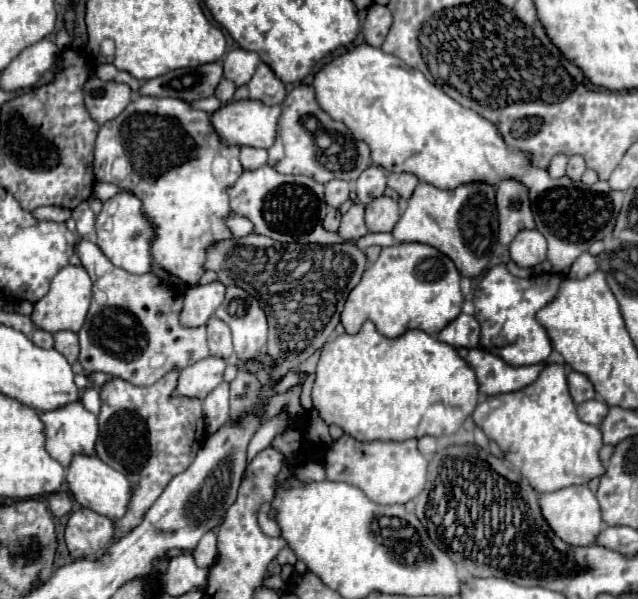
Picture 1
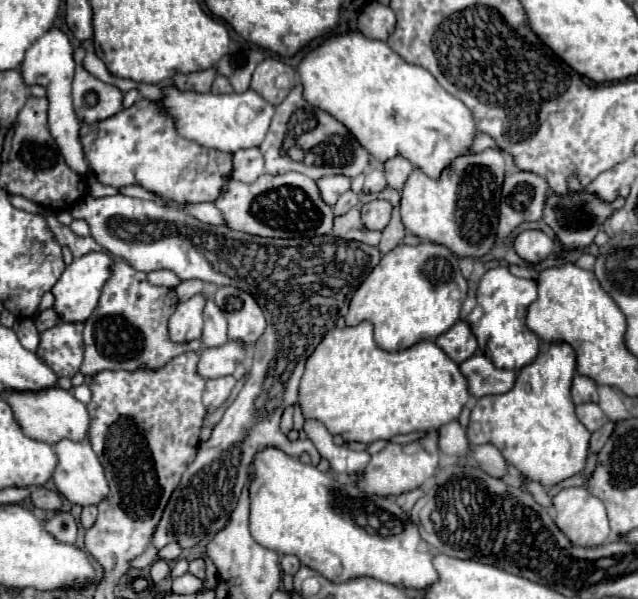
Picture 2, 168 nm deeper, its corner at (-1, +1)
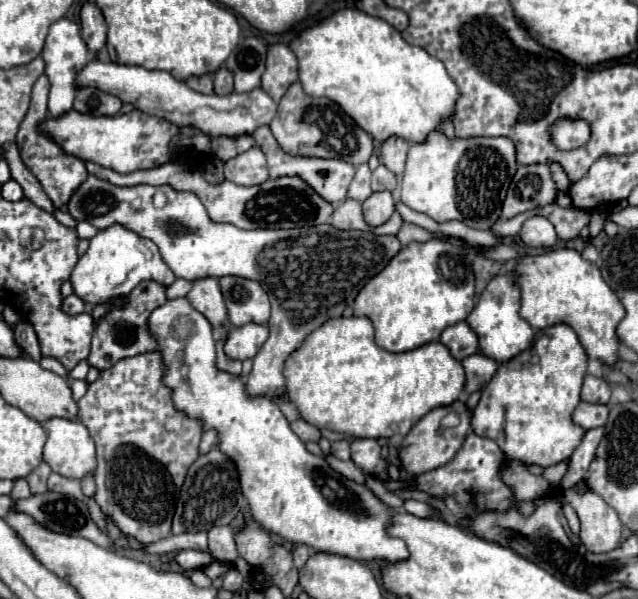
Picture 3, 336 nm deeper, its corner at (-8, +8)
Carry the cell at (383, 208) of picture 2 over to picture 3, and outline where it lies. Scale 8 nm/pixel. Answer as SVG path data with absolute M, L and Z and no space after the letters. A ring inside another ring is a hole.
M380 191L372 193L364 203L362 203L362 213L364 219L370 227L378 227L390 219L394 213L394 197L390 191Z

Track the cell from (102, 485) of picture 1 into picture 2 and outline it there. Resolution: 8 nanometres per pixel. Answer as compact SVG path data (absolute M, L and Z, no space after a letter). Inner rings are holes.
M61 440L55 444L55 454L59 458L59 464L53 474L53 482L57 490L71 502L79 506L97 506L105 496L109 496L109 484L105 480L105 470L101 468L93 448L89 448L89 442L71 442L71 440Z

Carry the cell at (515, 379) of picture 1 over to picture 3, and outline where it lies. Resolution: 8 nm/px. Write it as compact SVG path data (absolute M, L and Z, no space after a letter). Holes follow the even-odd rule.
M474 353L472 357L466 357L462 361L464 373L466 373L466 383L464 383L464 393L474 393L480 391L496 373L498 363L492 361L490 357L484 357L482 353Z

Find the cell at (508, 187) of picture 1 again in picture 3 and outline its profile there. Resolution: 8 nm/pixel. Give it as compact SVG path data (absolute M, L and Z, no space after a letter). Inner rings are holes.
M548 165L518 167L502 205L502 219L510 219L518 213L544 207L548 203L554 203L554 199L556 185L552 181Z

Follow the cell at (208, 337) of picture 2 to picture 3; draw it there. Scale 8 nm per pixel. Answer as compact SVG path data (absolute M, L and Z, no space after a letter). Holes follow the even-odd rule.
M204 277L204 279L196 279L192 283L190 293L186 295L186 299L192 303L192 307L196 311L200 311L214 327L220 327L228 321L228 313L226 313L226 305L218 287L218 281L214 281L212 277Z

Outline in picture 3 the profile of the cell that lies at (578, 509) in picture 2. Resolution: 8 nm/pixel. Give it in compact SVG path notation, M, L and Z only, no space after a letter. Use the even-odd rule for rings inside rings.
M576 489L564 491L564 501L568 501L582 523L580 541L590 553L608 553L620 545L622 523L616 511L596 493L578 493Z

